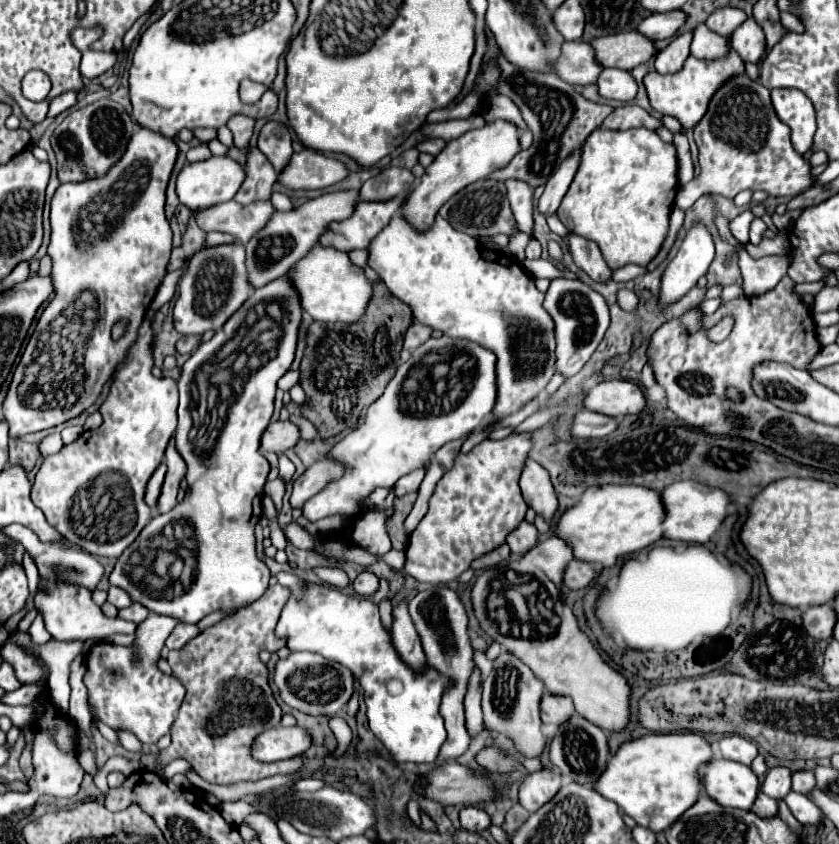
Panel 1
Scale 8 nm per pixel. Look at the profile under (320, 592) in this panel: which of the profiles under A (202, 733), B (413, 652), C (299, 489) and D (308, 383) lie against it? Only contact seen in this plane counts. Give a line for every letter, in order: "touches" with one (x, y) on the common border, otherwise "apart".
A: touches (282, 612)
B: touches (402, 658)
C: apart
D: apart

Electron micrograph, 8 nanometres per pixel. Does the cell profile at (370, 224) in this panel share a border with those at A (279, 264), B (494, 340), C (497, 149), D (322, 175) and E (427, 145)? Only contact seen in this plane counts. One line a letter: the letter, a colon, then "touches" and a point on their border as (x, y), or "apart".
A: touches (338, 220)
B: touches (383, 229)
C: touches (402, 204)
D: apart
E: apart

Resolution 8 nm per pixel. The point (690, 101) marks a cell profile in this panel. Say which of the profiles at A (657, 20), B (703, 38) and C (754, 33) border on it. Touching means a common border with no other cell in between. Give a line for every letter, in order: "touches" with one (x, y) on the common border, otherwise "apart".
A: apart
B: touches (709, 60)
C: touches (738, 54)

